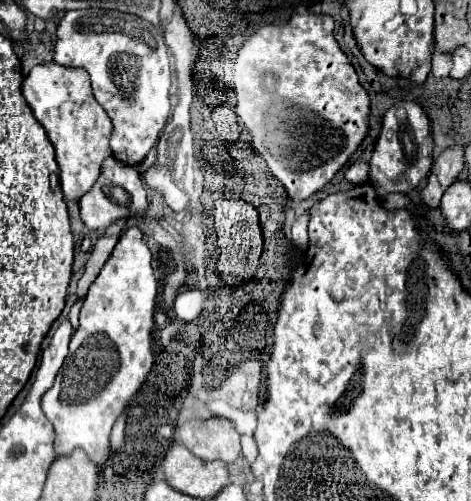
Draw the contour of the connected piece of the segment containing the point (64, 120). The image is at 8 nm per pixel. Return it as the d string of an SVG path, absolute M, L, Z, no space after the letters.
M54 61L36 65L24 79L22 91L26 103L32 107L34 117L46 129L56 149L62 193L68 201L78 203L82 195L86 195L86 191L94 187L104 159L112 155L112 121L108 119L106 111L96 103L90 89L88 73L84 69L60 67Z

